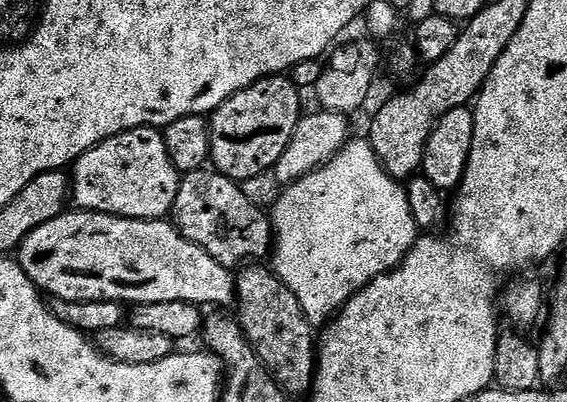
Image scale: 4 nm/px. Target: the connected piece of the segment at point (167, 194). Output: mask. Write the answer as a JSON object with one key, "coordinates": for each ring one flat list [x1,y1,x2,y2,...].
{"coordinates":[[135,127,132,131,112,135,75,160,73,170,75,176,70,176,69,191,74,206,80,211,99,211,102,215,119,215,123,219,166,220,177,201,181,172,175,168,173,161,169,161,163,133,158,127]]}

